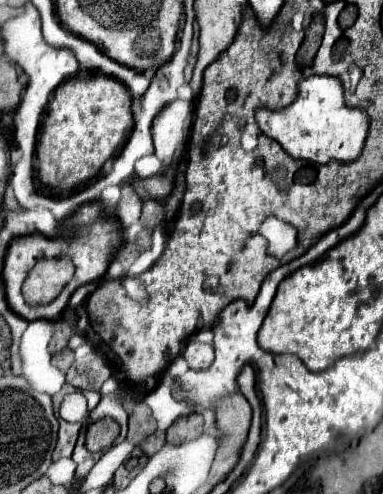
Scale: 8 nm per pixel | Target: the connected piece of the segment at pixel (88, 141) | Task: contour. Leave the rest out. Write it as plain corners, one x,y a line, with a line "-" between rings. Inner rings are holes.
92,74
88,78
72,76
58,90
48,104
48,112
42,124
42,138
38,144
38,180
56,180
56,178
88,178
92,180
92,168
100,172
102,164
118,150
118,146
126,140
128,132
132,130
132,94
130,90
112,76

